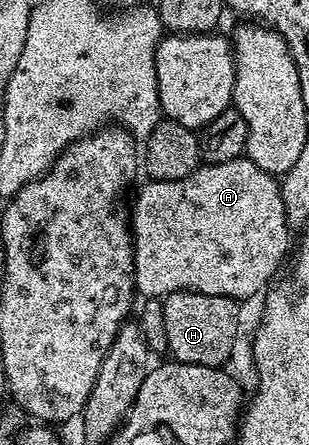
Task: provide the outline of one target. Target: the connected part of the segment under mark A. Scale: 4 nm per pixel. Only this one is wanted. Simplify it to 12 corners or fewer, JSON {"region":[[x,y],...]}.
{"region":[[245,156],[147,181],[134,288],[261,295],[291,253]]}

